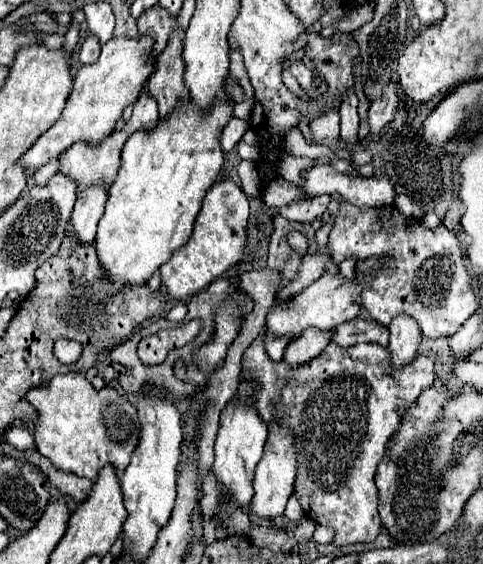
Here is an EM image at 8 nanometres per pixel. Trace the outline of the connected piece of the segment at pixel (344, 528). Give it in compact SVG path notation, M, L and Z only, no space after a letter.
M256 338L246 356L242 358L242 372L250 372L258 380L256 410L268 424L272 420L284 420L296 432L298 446L298 474L296 474L296 496L304 508L304 514L316 524L330 526L336 530L334 544L346 546L356 542L372 542L380 530L382 522L378 516L378 490L374 484L376 466L386 454L386 442L398 428L402 414L408 410L410 402L434 382L434 362L426 356L416 356L410 364L402 368L390 368L392 358L384 346L378 344L354 344L342 348L338 344L326 346L326 350L306 364L286 364L268 360L262 350L260 338Z

